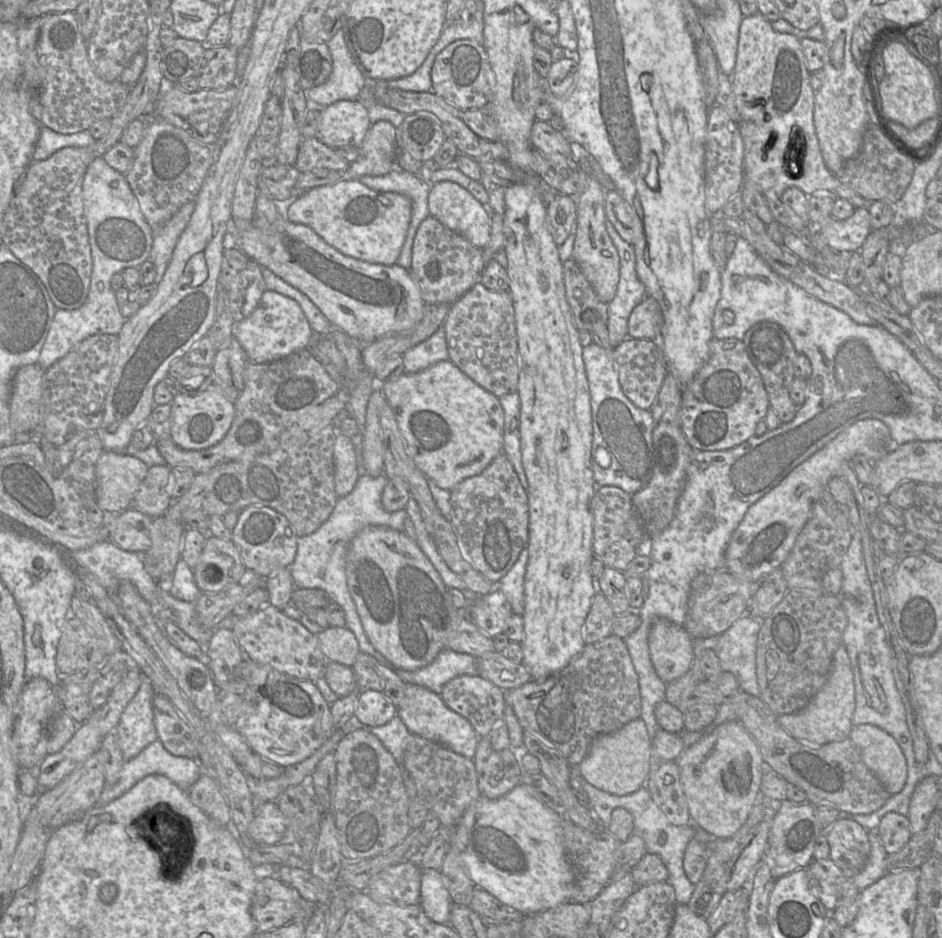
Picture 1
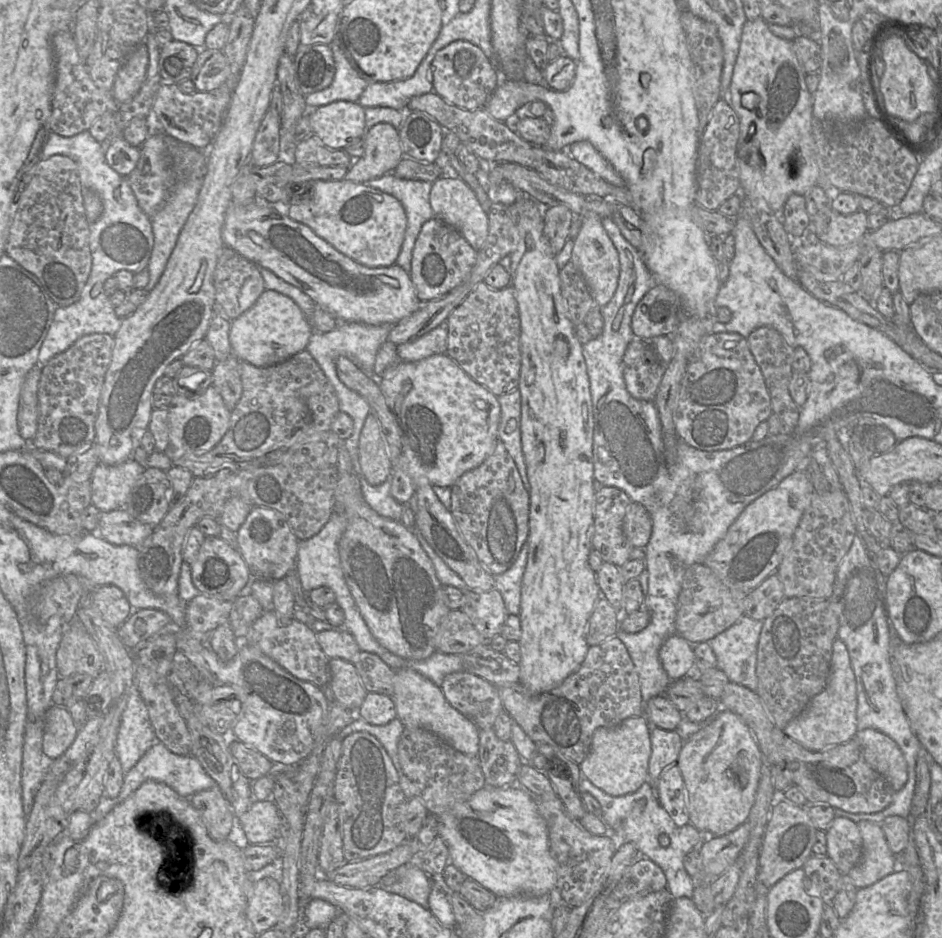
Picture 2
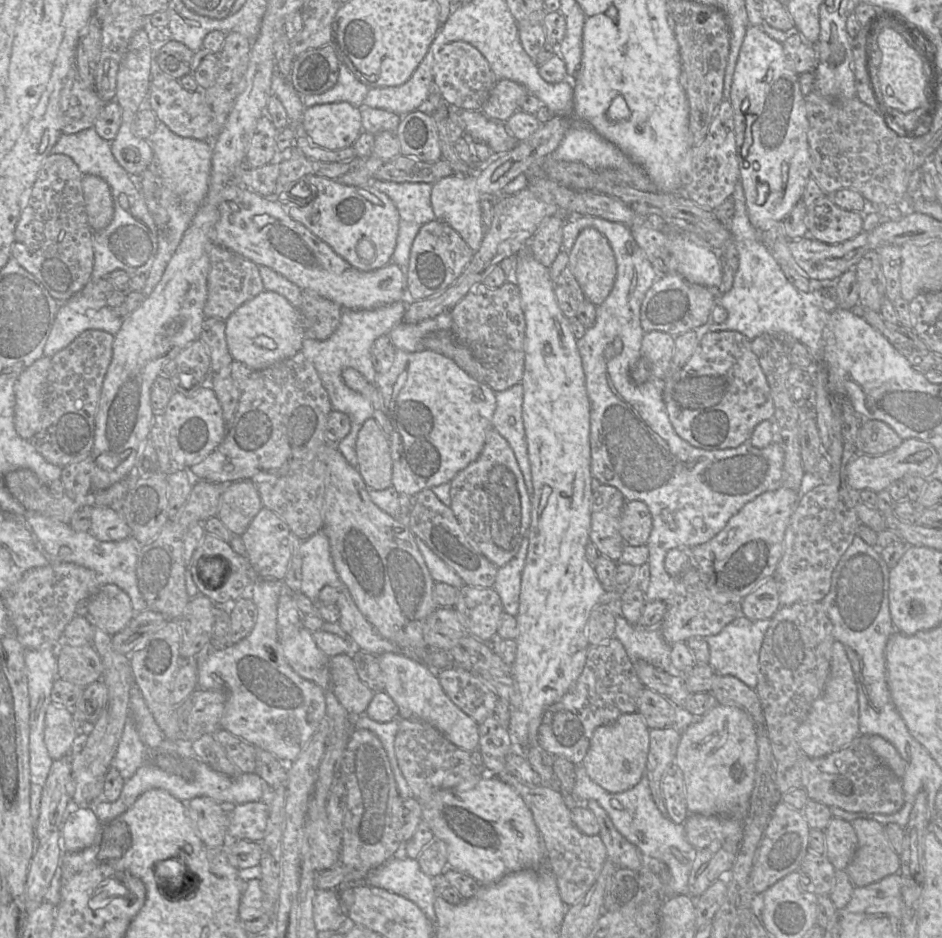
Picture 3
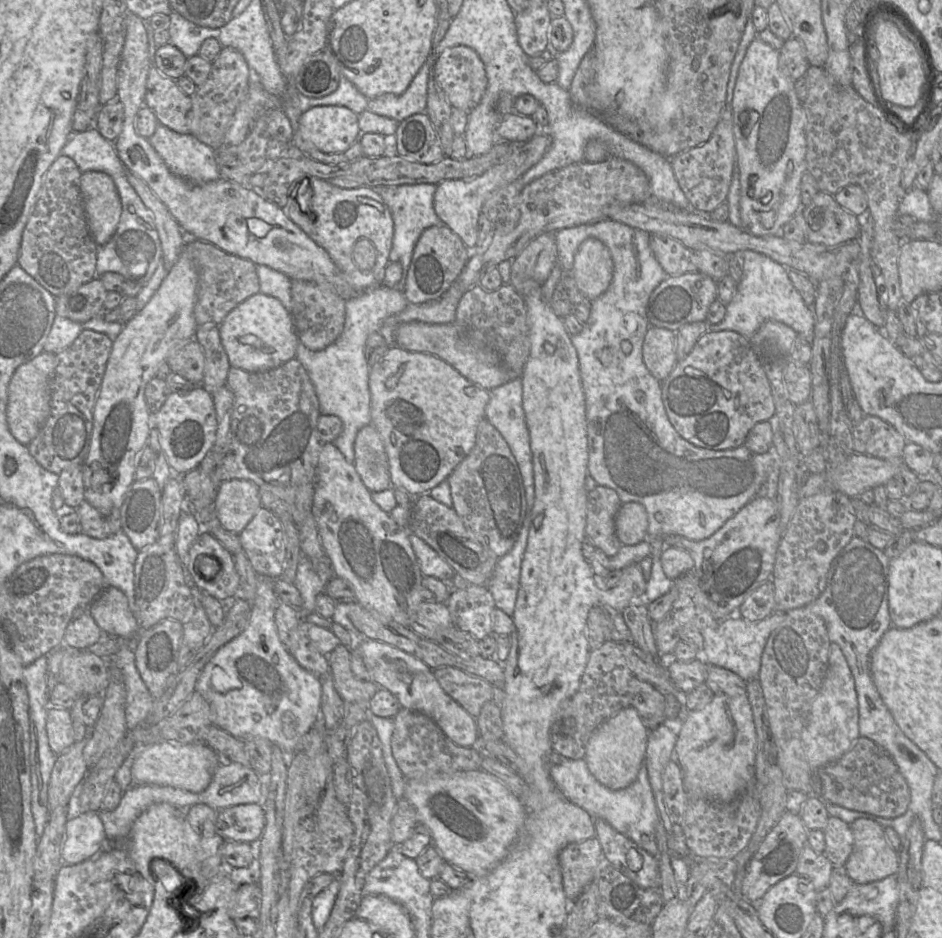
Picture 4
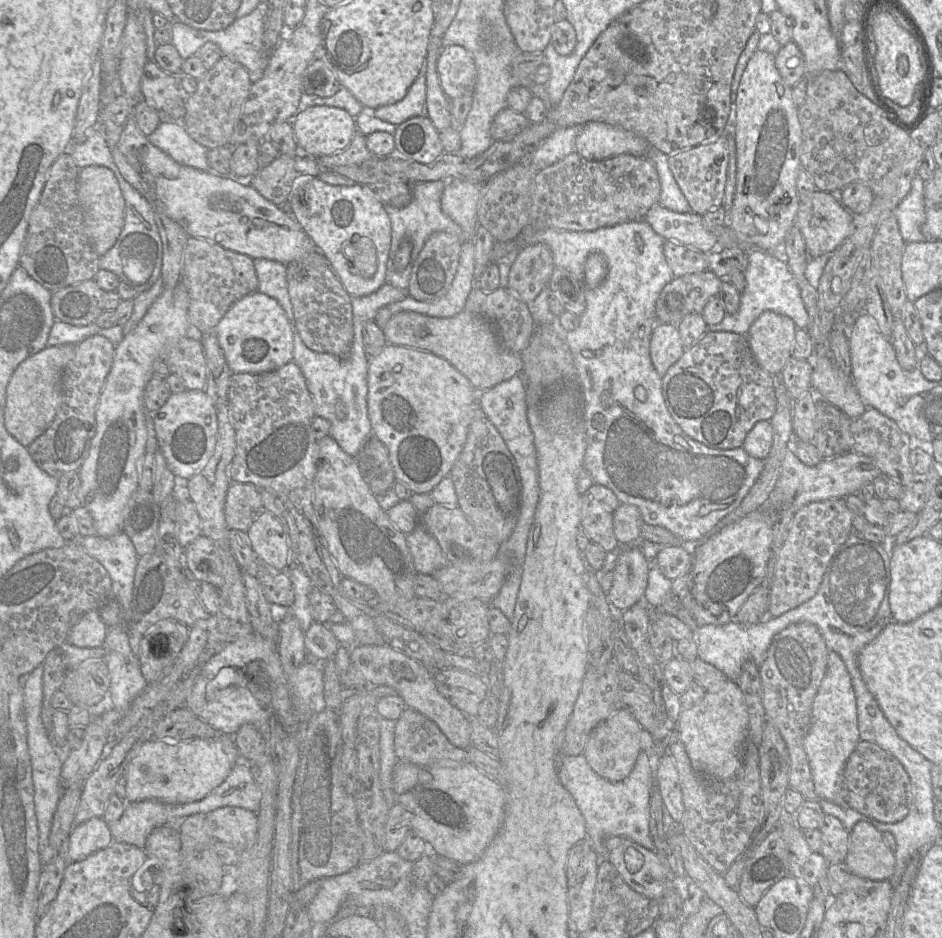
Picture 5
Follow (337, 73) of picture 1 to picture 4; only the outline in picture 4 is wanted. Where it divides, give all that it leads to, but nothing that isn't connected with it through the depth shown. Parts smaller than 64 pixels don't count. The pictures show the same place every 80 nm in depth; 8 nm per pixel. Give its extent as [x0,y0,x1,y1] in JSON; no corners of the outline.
[299,75,369,115]

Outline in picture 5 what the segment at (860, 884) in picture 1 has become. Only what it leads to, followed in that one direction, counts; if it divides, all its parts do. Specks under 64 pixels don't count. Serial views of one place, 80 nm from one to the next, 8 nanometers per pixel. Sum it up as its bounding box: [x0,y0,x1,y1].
[845,821,896,881]

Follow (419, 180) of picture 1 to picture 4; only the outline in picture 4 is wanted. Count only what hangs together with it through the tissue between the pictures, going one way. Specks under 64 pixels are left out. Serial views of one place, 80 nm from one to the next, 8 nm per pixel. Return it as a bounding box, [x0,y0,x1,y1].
[371,183,445,289]

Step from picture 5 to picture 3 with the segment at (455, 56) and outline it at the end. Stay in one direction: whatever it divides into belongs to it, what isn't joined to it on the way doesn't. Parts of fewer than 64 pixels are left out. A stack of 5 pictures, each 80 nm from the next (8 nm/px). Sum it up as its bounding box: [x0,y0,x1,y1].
[433,41,497,111]

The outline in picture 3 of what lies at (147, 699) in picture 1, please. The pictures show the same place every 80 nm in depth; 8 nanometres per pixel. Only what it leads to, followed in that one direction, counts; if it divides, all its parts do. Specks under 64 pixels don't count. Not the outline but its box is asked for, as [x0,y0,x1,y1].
[112,709,149,781]

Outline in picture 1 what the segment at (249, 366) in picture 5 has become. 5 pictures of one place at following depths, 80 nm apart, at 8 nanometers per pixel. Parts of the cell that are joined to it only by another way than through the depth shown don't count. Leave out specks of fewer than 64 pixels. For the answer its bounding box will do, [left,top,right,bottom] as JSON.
[233,290,313,363]

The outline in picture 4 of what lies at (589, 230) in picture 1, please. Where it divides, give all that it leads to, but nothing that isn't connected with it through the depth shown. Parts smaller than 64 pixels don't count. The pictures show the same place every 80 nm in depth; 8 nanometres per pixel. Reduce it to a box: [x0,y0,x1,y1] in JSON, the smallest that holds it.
[569,238,614,301]

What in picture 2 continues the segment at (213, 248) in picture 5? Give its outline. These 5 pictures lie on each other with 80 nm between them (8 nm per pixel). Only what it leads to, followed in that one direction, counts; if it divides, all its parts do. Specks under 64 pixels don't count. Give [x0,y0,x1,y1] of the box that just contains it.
[213,246,265,320]

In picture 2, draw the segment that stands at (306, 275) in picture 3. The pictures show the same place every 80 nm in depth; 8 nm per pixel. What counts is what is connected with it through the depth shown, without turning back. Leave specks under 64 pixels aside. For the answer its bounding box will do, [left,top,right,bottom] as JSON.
[221,196,420,325]

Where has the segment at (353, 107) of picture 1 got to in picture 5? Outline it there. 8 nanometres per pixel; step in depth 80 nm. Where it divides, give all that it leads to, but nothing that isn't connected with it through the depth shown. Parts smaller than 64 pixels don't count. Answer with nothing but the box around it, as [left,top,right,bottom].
[292,105,358,158]

